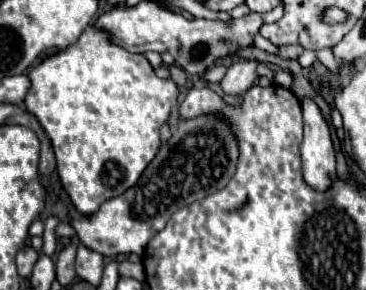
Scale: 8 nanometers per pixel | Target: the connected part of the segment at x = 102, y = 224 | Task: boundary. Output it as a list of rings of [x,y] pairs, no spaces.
[[[201,115],[183,121],[171,131],[169,143],[159,149],[135,187],[127,189],[119,197],[105,201],[97,213],[77,219],[71,225],[79,241],[91,251],[97,251],[105,257],[127,253],[141,255],[149,239],[165,227],[177,209],[187,207],[229,183],[235,173],[237,157],[237,141],[225,121],[213,115]]]

